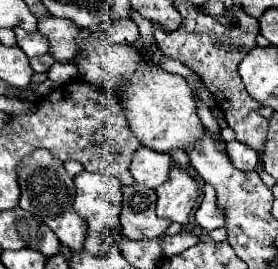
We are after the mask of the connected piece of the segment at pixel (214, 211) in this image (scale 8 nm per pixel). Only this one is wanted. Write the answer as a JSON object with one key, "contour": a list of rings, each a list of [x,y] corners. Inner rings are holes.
{"contour":[[[203,185],[203,201],[201,201],[201,205],[199,205],[197,213],[195,213],[195,219],[207,231],[217,229],[217,227],[221,227],[225,223],[221,213],[219,213],[217,201],[215,201],[215,189],[211,185]]]}

